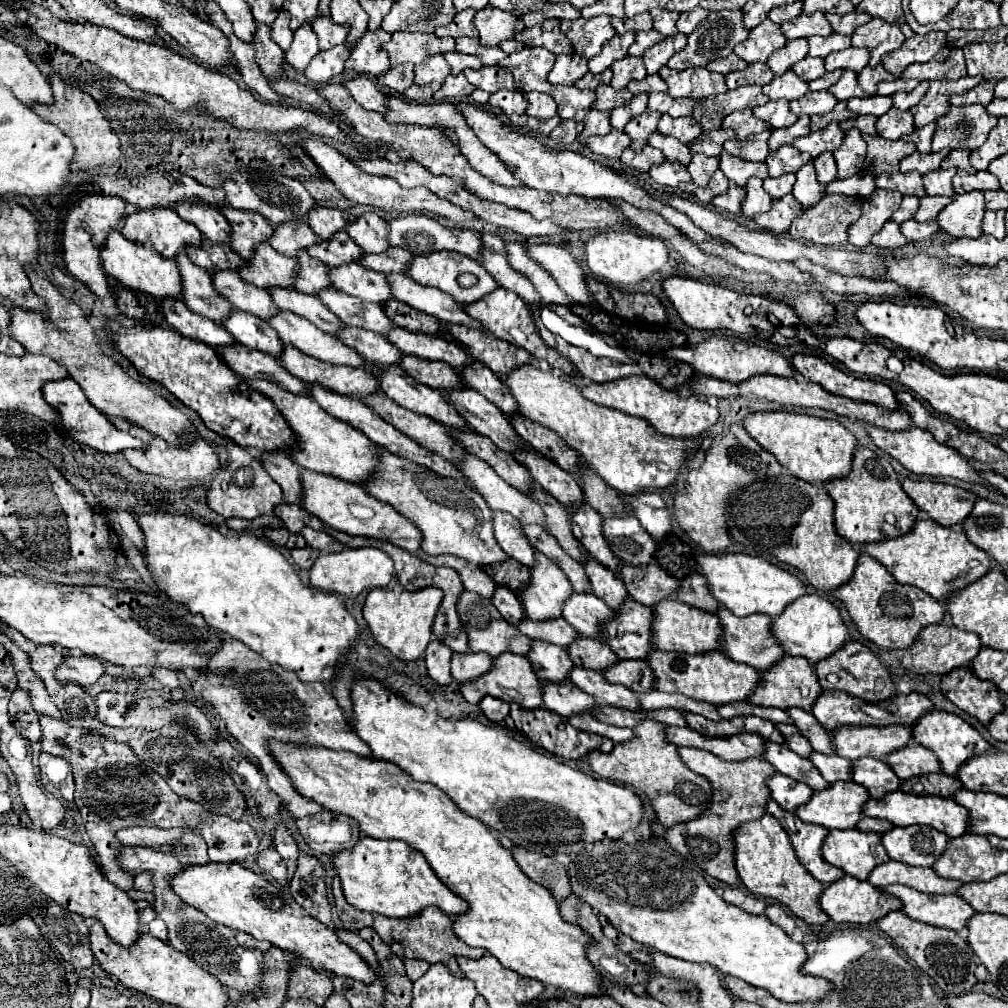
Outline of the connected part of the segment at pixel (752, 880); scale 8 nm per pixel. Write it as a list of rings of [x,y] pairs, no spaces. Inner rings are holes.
[[[762,815],[758,821],[748,821],[734,829],[734,859],[740,881],[754,895],[780,901],[806,923],[822,925],[828,921],[828,915],[818,905],[824,885],[820,881],[814,881],[814,877],[810,877],[810,873],[806,873],[806,869],[798,863],[786,831],[774,817]]]

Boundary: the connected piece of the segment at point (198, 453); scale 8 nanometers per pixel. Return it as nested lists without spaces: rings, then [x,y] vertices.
[[[108,417],[120,431],[126,431],[138,439],[142,439],[142,447],[140,449],[124,449],[122,455],[126,457],[126,461],[142,471],[142,473],[152,473],[152,475],[162,475],[162,477],[172,477],[172,479],[192,479],[198,481],[210,473],[214,473],[220,467],[220,461],[214,453],[214,449],[202,439],[198,437],[198,441],[194,441],[194,445],[190,445],[190,449],[182,449],[182,445],[170,445],[168,441],[162,441],[162,437],[152,435],[144,429],[138,429],[136,425],[130,425],[128,421],[122,421],[118,417]]]

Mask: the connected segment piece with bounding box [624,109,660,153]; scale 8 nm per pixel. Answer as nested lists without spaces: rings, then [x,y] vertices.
[[[646,109],[646,111],[640,113],[638,117],[632,117],[630,123],[626,123],[624,133],[632,139],[632,147],[634,147],[636,153],[642,151],[642,147],[644,147],[646,141],[648,141],[648,137],[656,131],[658,119],[660,119],[660,113],[658,113],[658,111]]]

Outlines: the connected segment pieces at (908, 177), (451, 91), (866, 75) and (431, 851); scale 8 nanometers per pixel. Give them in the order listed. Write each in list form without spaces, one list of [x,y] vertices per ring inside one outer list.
[[[882,173],[876,177],[876,187],[896,189],[902,195],[924,197],[926,191],[922,189],[922,175],[918,173]]]
[[[460,73],[460,75],[448,75],[442,83],[442,87],[434,93],[434,99],[436,101],[444,101],[444,99],[450,99],[454,95],[470,95],[474,91],[474,87],[466,81],[466,77]]]
[[[876,65],[876,67],[864,67],[860,73],[858,73],[858,83],[860,83],[860,87],[866,91],[866,93],[870,93],[870,95],[874,95],[876,93],[876,85],[880,83],[880,81],[892,81],[896,75],[892,75],[892,73],[888,73],[882,65]]]
[[[270,741],[268,749],[302,797],[314,799],[328,811],[352,817],[354,821],[358,821],[360,829],[374,839],[398,837],[414,849],[422,851],[434,873],[444,881],[444,885],[468,903],[468,911],[456,915],[452,923],[456,937],[462,939],[466,945],[486,949],[506,969],[512,969],[522,977],[538,979],[544,985],[550,983],[564,991],[574,991],[578,995],[600,993],[602,975],[584,957],[588,935],[582,929],[578,929],[578,925],[570,925],[560,917],[556,899],[548,893],[548,889],[534,883],[522,873],[512,853],[500,845],[498,835],[492,829],[482,825],[482,821],[458,811],[450,797],[442,793],[438,787],[414,781],[406,771],[402,771],[394,763],[368,757],[364,759],[350,751],[332,751],[318,745],[300,745],[284,741]]]

